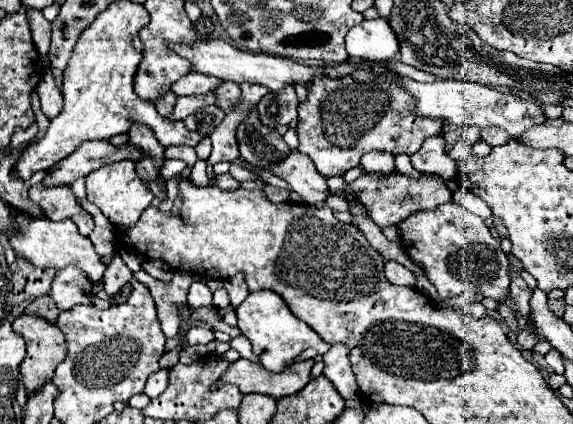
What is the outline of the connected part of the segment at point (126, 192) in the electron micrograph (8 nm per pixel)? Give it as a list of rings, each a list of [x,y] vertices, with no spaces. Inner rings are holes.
[[[131,161],[111,163],[111,165],[103,165],[97,171],[91,171],[85,177],[85,185],[87,185],[87,199],[91,203],[95,203],[103,211],[103,215],[119,229],[133,227],[139,221],[141,213],[153,201],[151,191],[147,191],[147,187],[143,187],[139,175],[135,173],[135,163],[131,163]]]

